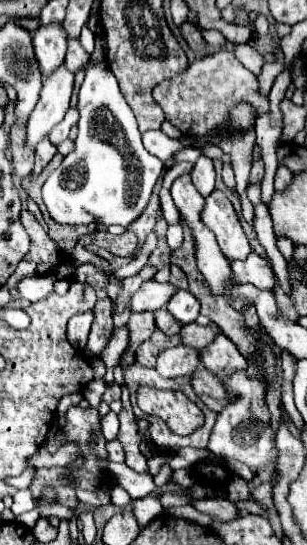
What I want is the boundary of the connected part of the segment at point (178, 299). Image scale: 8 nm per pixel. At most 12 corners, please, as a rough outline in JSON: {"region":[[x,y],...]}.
{"region":[[177,289],[167,311],[183,325],[199,315],[197,299]]}

